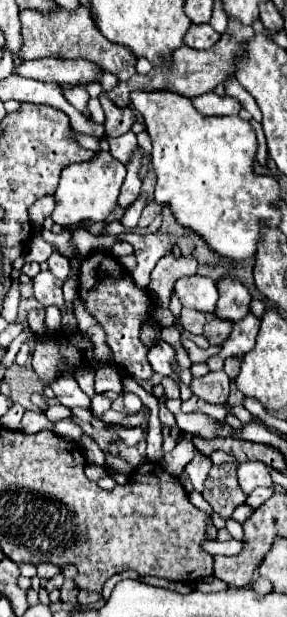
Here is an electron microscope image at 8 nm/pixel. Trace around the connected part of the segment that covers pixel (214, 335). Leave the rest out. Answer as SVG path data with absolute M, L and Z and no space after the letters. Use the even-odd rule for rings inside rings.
M209 317L205 329L203 329L203 337L209 341L209 345L221 345L229 331L231 331L233 323L225 321L225 319L217 319L217 317Z

